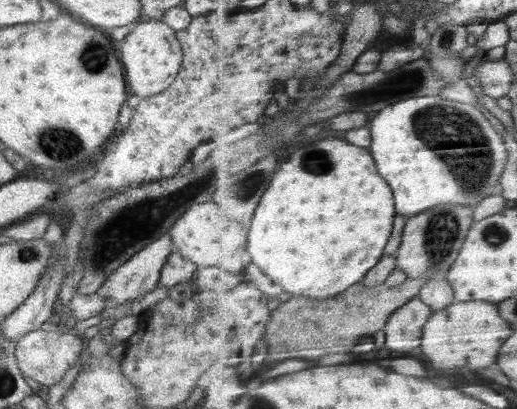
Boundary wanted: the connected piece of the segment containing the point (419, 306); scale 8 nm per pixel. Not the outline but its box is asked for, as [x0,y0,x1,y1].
[385,297,435,350]

